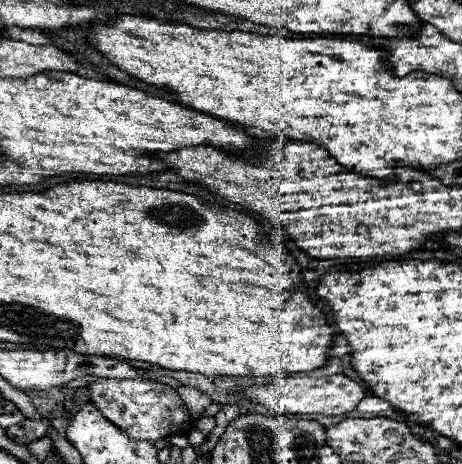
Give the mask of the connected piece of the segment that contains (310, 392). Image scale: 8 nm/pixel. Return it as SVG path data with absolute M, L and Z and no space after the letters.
M293 374L289 378L275 380L275 384L265 386L249 386L239 392L245 398L251 398L253 402L259 402L267 406L273 412L279 414L331 414L331 416L343 416L351 412L365 396L367 386L361 382L351 380L345 374L333 374L333 376L309 376L309 374Z

